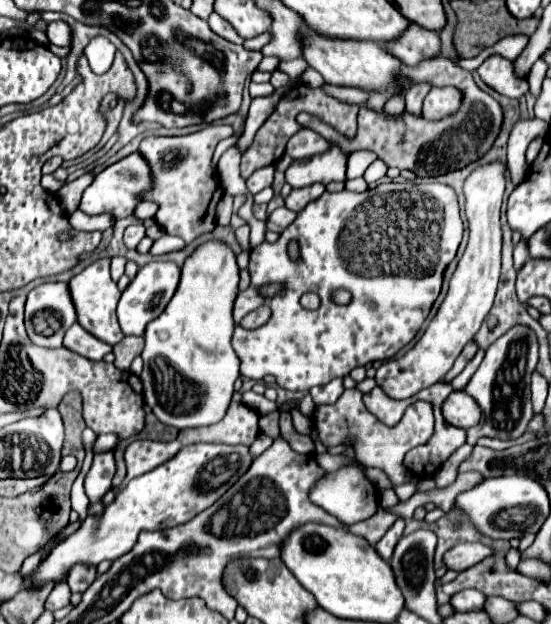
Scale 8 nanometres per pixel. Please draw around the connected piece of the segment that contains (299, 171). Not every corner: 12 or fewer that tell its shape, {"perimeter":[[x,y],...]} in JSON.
{"perimeter":[[336,143],[322,155],[292,161],[294,189],[346,181],[348,155]]}

